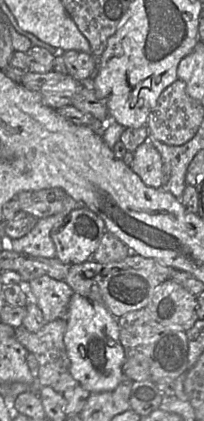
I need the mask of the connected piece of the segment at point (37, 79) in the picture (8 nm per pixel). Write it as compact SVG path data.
M29 71L24 75L21 84L27 89L39 93L43 102L55 110L72 105L75 95L82 87L80 82L68 74L56 71L48 73Z

